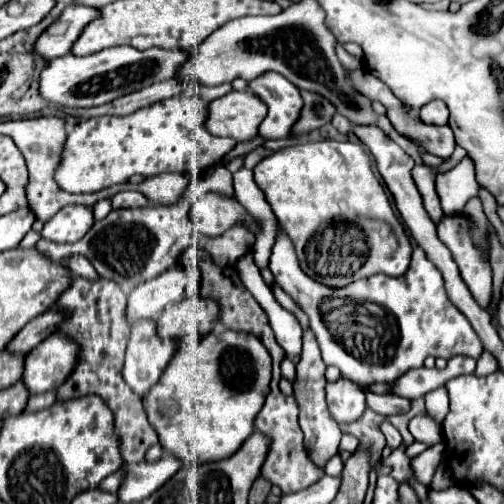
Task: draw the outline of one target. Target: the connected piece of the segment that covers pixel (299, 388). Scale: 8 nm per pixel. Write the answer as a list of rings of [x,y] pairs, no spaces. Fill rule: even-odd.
[[[308,328],[304,330],[302,336],[302,354],[300,354],[300,362],[296,364],[296,380],[294,380],[294,398],[298,402],[300,414],[300,428],[304,432],[304,444],[306,444],[306,452],[312,458],[312,462],[318,468],[324,468],[326,462],[338,452],[338,444],[342,438],[342,432],[336,424],[336,420],[330,416],[328,406],[326,406],[326,394],[324,394],[324,386],[326,386],[326,364],[322,362],[314,332]]]

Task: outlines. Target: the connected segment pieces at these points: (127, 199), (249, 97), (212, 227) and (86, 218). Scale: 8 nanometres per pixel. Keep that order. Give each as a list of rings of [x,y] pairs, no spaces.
[[[120,192],[112,196],[112,204],[114,208],[142,208],[150,206],[150,200],[140,192]]]
[[[232,90],[210,102],[206,128],[208,132],[212,130],[214,136],[232,136],[244,142],[258,134],[258,126],[266,118],[266,112],[266,104],[254,92]]]
[[[210,192],[194,202],[190,208],[190,218],[202,236],[220,236],[236,224],[248,228],[252,234],[260,232],[258,220],[250,216],[234,196],[224,196],[218,192]]]
[[[70,204],[64,206],[54,218],[50,218],[44,224],[42,238],[66,244],[66,242],[78,242],[94,224],[94,212],[90,206]]]

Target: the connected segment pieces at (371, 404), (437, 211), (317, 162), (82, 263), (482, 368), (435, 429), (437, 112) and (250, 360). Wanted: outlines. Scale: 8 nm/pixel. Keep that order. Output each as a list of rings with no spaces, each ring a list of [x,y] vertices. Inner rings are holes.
[[[366,390],[366,406],[374,410],[376,414],[382,416],[392,416],[392,414],[404,414],[410,410],[410,400],[400,398],[400,396],[380,396],[370,390]]]
[[[422,164],[422,166],[414,166],[412,168],[412,178],[422,194],[422,200],[424,200],[424,208],[426,212],[430,214],[432,222],[440,222],[444,212],[440,208],[440,200],[438,200],[438,194],[436,194],[436,188],[434,188],[434,180],[436,180],[436,170]]]
[[[322,140],[288,146],[258,162],[254,178],[280,228],[294,242],[300,268],[312,280],[330,288],[342,288],[354,280],[368,278],[378,272],[402,276],[408,270],[412,244],[404,232],[404,226],[394,216],[380,180],[372,172],[370,156],[360,144]],[[332,220],[356,220],[356,224],[364,220],[360,228],[372,236],[372,252],[368,252],[368,260],[360,264],[360,272],[352,272],[352,276],[316,276],[316,268],[312,268],[312,248],[308,248],[308,240],[312,240],[324,224],[332,224]]]
[[[74,256],[72,260],[62,260],[70,270],[72,270],[72,274],[76,274],[76,276],[82,276],[82,278],[88,278],[88,280],[100,280],[100,276],[98,276],[98,272],[94,270],[94,266],[88,262],[88,260],[84,260],[84,256]]]
[[[482,352],[482,356],[480,356],[480,362],[478,362],[478,366],[476,366],[476,376],[488,376],[488,374],[492,374],[492,372],[496,372],[498,370],[498,360],[490,354],[490,352]]]
[[[428,414],[414,416],[410,420],[410,432],[418,442],[424,442],[428,446],[442,442],[442,426]]]
[[[434,100],[432,104],[426,104],[420,110],[420,120],[424,124],[436,124],[436,126],[448,124],[448,108],[446,108],[446,104],[440,102],[440,100]]]
[[[230,329],[216,334],[208,334],[194,342],[194,348],[182,348],[192,344],[180,344],[168,368],[164,370],[160,382],[152,392],[144,398],[144,408],[148,414],[148,422],[156,428],[160,444],[166,452],[180,456],[186,464],[206,464],[232,456],[244,440],[254,432],[254,418],[264,406],[268,384],[270,384],[270,354],[250,334],[236,332]]]

